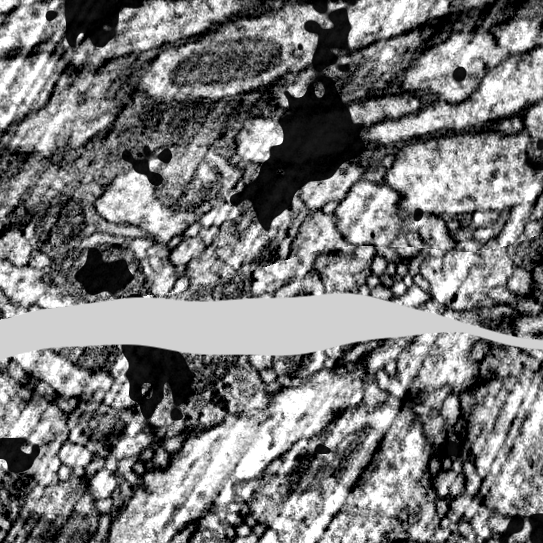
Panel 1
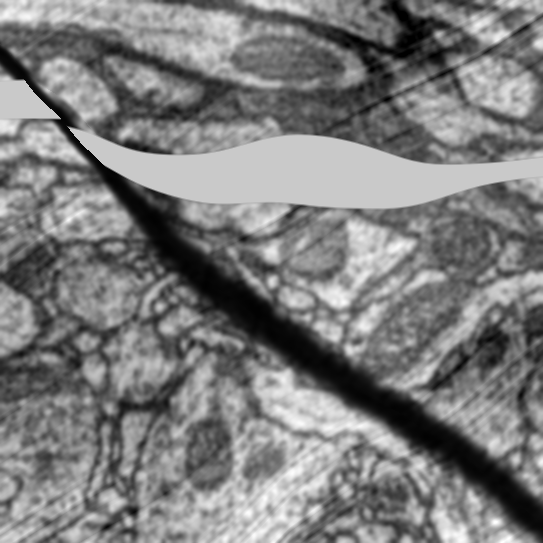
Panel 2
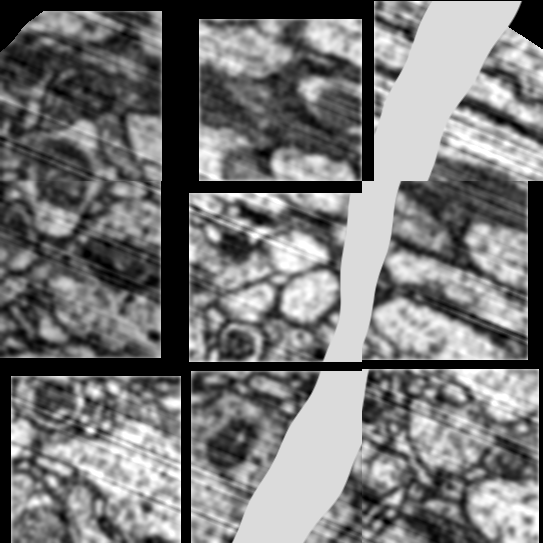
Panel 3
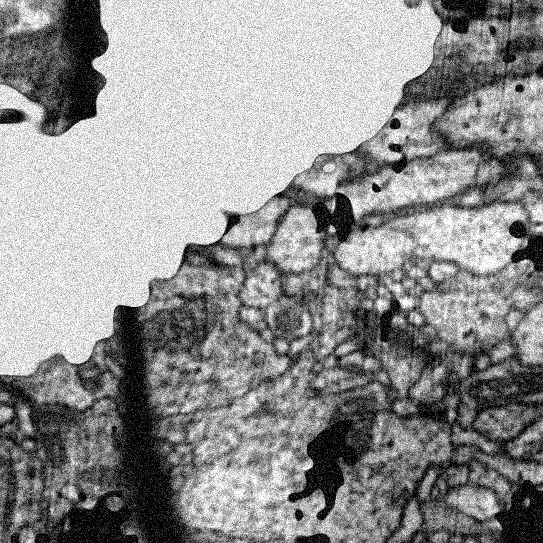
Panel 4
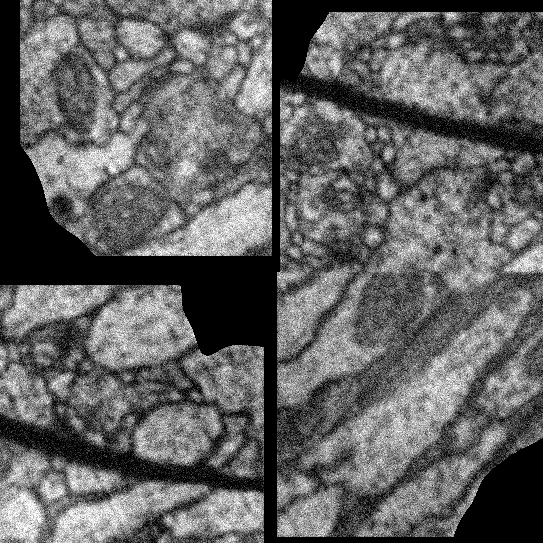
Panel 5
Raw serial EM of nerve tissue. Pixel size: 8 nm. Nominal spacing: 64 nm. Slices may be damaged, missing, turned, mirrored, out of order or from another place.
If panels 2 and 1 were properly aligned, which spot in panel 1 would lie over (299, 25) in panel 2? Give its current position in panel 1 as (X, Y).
(218, 31)

